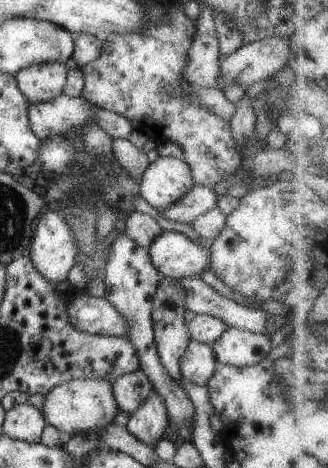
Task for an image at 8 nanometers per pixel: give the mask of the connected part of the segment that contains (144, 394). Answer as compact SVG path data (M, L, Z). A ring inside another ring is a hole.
M140 367L130 374L118 376L111 386L118 409L128 415L132 414L150 396L153 389L148 377L140 370Z

